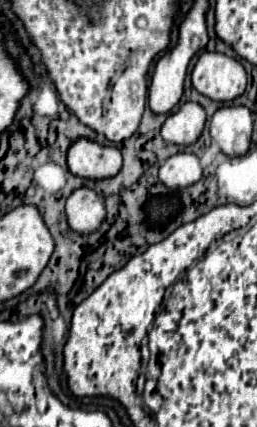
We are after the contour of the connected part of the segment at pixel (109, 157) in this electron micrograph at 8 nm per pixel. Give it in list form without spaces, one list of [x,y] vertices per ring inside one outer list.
[[[77,140],[67,154],[67,168],[73,176],[107,180],[121,170],[121,152],[115,146],[101,146],[91,140]]]

